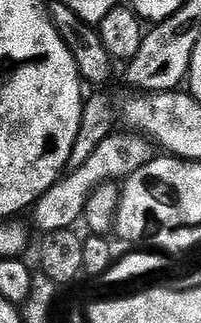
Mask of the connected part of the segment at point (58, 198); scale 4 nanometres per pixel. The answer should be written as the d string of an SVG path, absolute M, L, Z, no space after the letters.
M117 131L107 139L103 139L103 143L99 143L99 147L91 151L91 159L87 159L83 167L69 169L37 200L37 204L32 206L33 221L41 228L40 232L47 234L51 231L73 229L76 221L78 224L84 218L85 204L93 194L93 189L105 181L120 182L130 177L135 171L139 171L139 167L143 167L151 159L149 149L151 150L150 142L128 131Z

